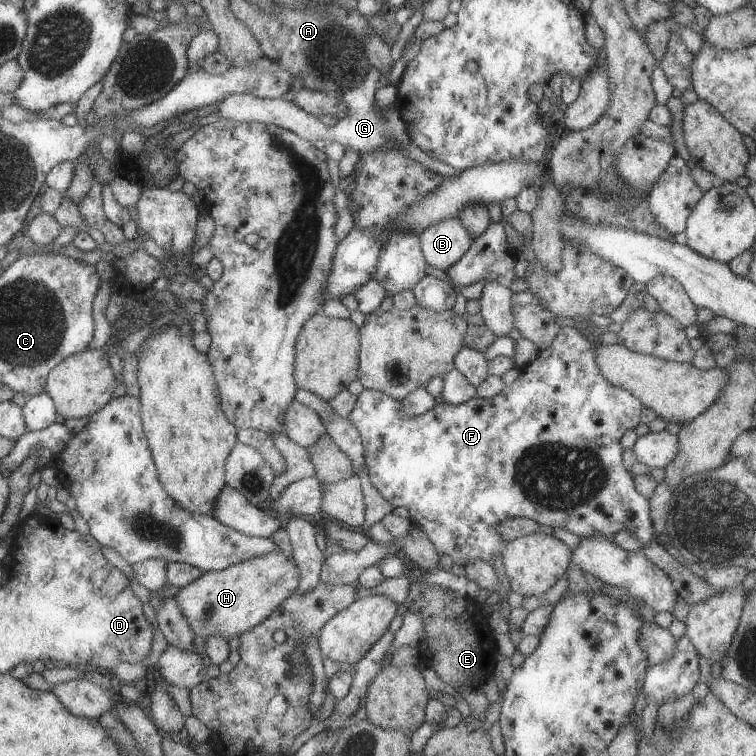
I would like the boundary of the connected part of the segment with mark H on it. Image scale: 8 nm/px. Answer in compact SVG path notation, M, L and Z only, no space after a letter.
M277 549L269 554L239 562L221 571L202 572L173 598L194 635L207 639L221 636L228 640L252 630L265 621L285 599L295 595L297 566Z

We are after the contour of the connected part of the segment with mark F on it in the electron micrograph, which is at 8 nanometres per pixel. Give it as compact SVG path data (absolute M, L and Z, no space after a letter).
M562 325L559 332L555 334L553 342L546 348L537 351L537 358L529 364L525 364L519 369L519 375L511 384L504 385L496 396L489 399L480 397L471 398L462 404L435 404L429 408L425 414L418 416L405 416L401 412L401 401L395 400L381 394L379 390L363 391L356 396L356 402L353 410L347 414L347 420L355 426L355 430L361 438L362 448L364 451L364 464L368 471L369 482L371 485L387 500L392 507L403 507L409 512L409 519L414 526L418 526L428 540L433 544L437 553L449 556L449 559L457 566L465 566L467 562L483 560L487 564L493 564L493 556L502 552L504 544L503 538L497 534L497 526L505 518L523 518L537 522L539 525L553 528L561 528L577 534L581 539L593 538L593 536L605 536L612 538L625 530L627 534L633 534L639 544L647 546L654 540L654 530L649 517L649 500L635 490L633 478L630 471L627 471L622 462L621 454L624 451L620 446L619 438L628 429L634 429L640 423L640 414L643 406L633 394L611 386L603 376L600 369L595 363L595 344L589 342L576 329Z

